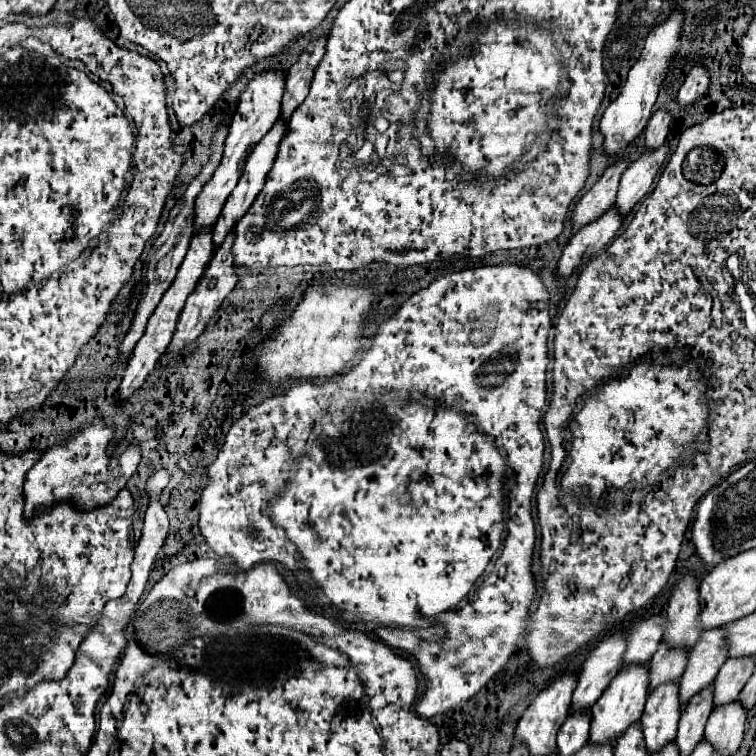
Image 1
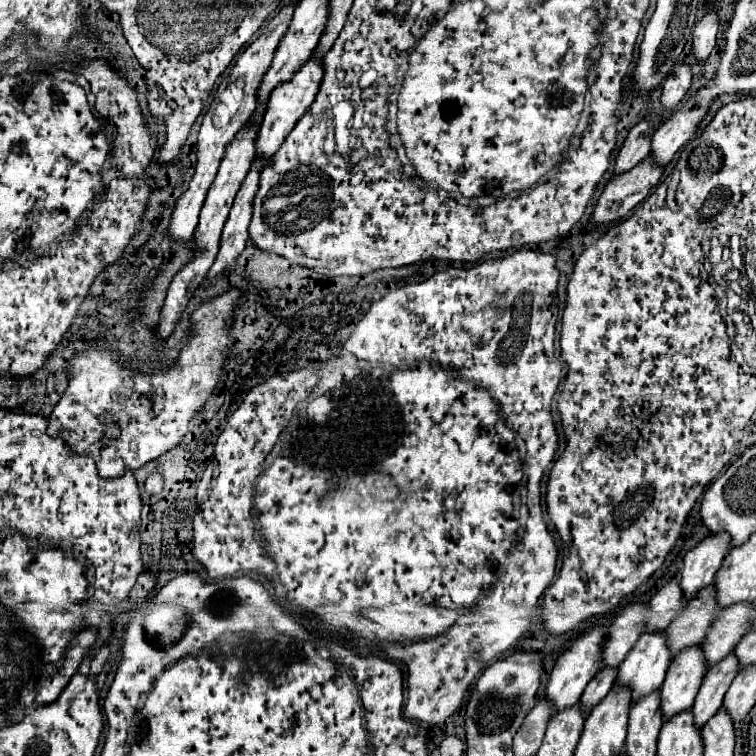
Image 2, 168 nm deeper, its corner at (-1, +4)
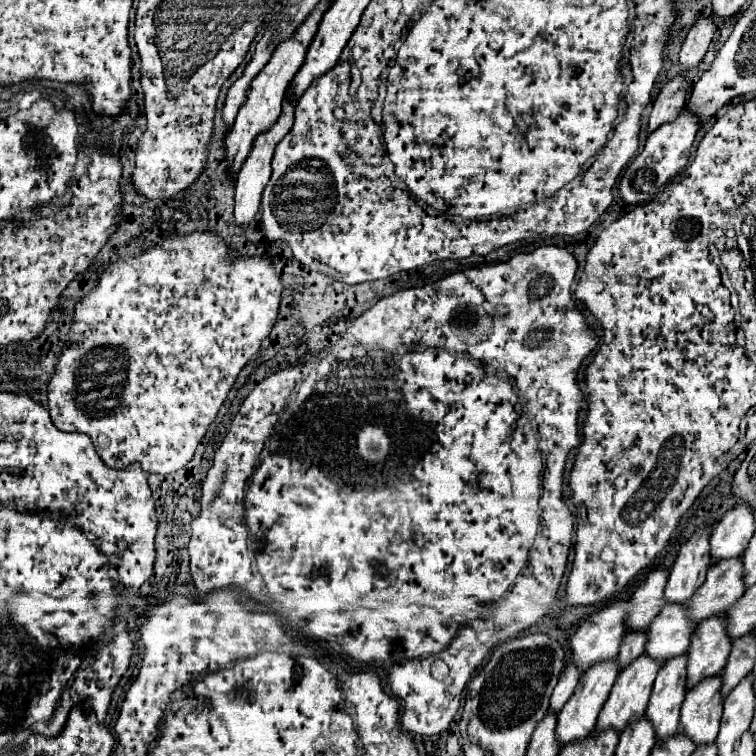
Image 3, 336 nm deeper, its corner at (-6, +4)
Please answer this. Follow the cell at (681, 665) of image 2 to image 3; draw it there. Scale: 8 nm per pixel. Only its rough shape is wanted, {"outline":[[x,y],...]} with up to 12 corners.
{"outline":[[726,616],[696,626],[688,648],[688,688],[720,674],[732,640]]}

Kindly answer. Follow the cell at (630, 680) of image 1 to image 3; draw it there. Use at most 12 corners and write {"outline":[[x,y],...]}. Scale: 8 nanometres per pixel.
{"outline":[[666,604],[648,628],[646,654],[684,654],[694,628],[686,604]]}

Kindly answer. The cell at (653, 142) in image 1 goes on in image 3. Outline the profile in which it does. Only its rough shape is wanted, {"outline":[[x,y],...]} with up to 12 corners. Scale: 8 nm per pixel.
{"outline":[[702,16],[680,50],[680,64],[694,68],[704,58],[716,24]]}

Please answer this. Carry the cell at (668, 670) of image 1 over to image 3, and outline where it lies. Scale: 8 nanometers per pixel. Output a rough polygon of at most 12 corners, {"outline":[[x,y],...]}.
{"outline":[[742,556],[718,560],[688,602],[698,624],[746,592]]}

